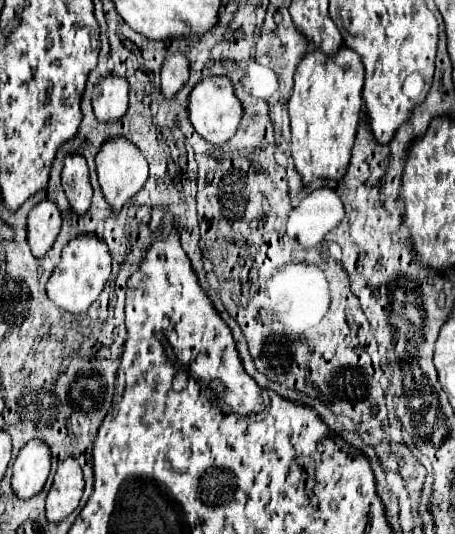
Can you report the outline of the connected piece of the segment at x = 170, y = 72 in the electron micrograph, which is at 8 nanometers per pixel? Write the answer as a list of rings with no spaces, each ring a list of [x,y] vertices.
[[[180,53],[170,55],[162,67],[162,99],[174,99],[188,81],[188,59]]]

